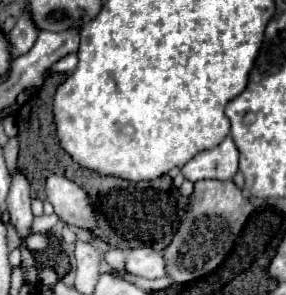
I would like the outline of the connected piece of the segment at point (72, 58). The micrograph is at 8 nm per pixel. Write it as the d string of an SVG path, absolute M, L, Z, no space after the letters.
M68 54L62 60L58 60L56 64L52 64L50 70L52 72L72 72L76 68L76 64L78 64L78 56L76 54Z

